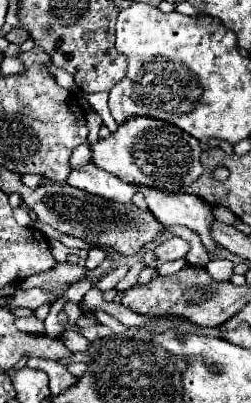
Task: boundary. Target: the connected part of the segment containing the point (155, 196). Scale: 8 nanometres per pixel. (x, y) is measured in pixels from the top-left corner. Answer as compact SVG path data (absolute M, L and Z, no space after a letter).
M137 187L147 199L147 207L163 225L183 225L201 237L201 243L209 253L215 253L219 245L211 237L211 227L215 223L211 207L203 203L197 195L189 193L169 193L149 187Z

